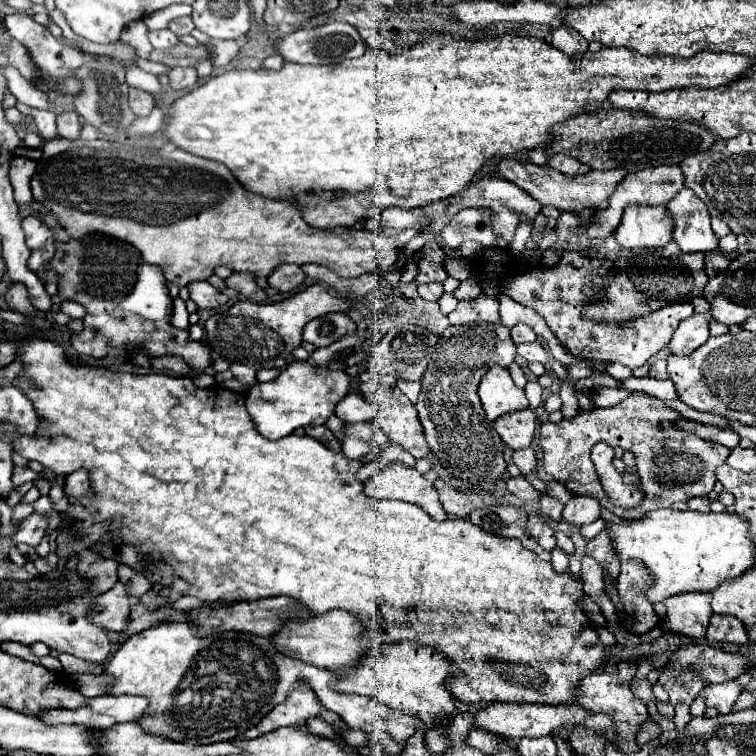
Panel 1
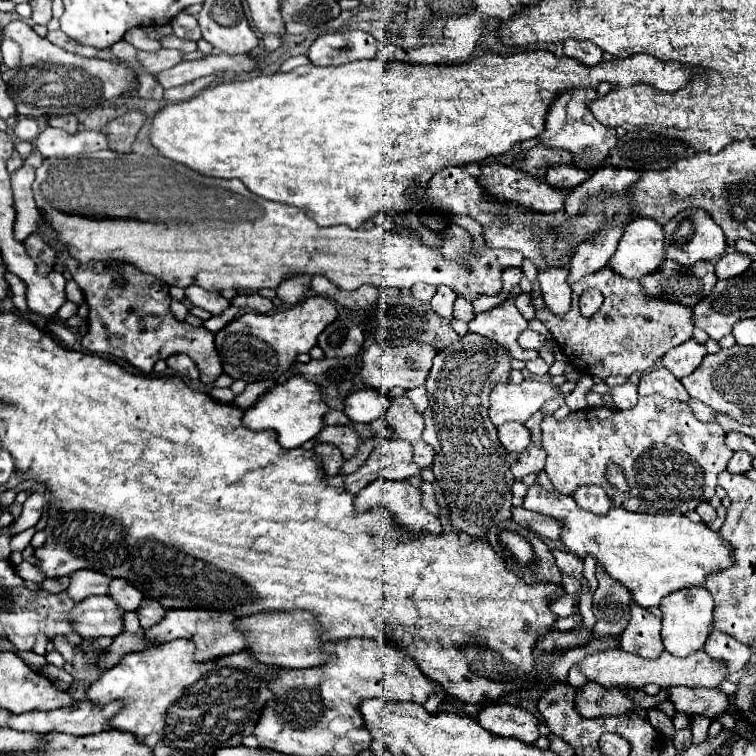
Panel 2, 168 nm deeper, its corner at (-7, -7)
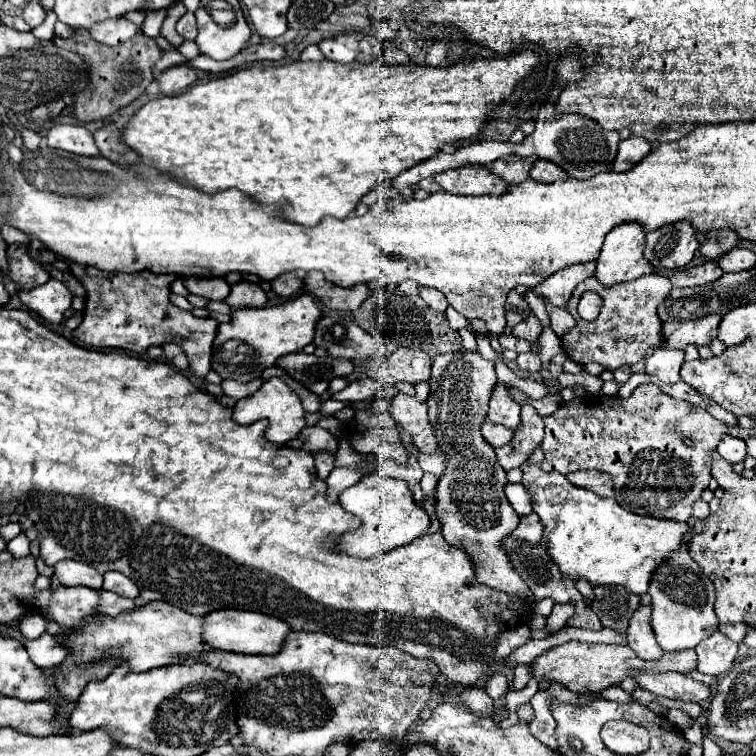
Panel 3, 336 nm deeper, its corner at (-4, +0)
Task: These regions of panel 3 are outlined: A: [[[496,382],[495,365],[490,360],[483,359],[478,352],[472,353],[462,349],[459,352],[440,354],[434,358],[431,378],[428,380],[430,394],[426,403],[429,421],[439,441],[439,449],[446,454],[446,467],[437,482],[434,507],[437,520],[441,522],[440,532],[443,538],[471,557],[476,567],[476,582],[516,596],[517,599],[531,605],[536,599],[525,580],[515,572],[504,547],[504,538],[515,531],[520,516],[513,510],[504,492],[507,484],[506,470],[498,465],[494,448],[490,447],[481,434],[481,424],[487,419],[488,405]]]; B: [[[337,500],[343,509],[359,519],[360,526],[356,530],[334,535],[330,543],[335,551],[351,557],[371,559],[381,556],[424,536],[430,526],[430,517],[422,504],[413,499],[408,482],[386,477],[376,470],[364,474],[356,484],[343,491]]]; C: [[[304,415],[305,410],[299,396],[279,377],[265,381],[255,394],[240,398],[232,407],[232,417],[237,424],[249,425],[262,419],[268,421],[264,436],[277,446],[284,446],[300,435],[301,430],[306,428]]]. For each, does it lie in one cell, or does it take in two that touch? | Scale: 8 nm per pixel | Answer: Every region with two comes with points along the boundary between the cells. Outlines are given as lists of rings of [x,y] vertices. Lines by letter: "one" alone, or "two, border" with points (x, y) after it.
A: one
B: one
C: one

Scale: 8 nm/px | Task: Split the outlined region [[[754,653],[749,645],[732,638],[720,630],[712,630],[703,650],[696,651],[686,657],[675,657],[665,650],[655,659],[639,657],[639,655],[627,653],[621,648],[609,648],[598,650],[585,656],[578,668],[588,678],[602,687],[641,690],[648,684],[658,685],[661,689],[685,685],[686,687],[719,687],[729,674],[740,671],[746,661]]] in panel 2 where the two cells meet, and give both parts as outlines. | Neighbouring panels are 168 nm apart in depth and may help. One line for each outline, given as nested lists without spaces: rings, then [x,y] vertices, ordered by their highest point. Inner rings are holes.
[[[712,630],[703,651],[716,660],[727,662],[729,674],[740,671],[754,654],[749,645],[744,645],[720,630]]]
[[[609,648],[598,650],[585,656],[578,668],[588,678],[602,687],[641,690],[648,684],[658,685],[661,689],[685,685],[686,687],[719,687],[720,683],[729,676],[727,662],[716,660],[703,650],[696,651],[686,657],[675,657],[665,650],[655,659],[639,657],[639,655],[627,653],[621,648]]]

